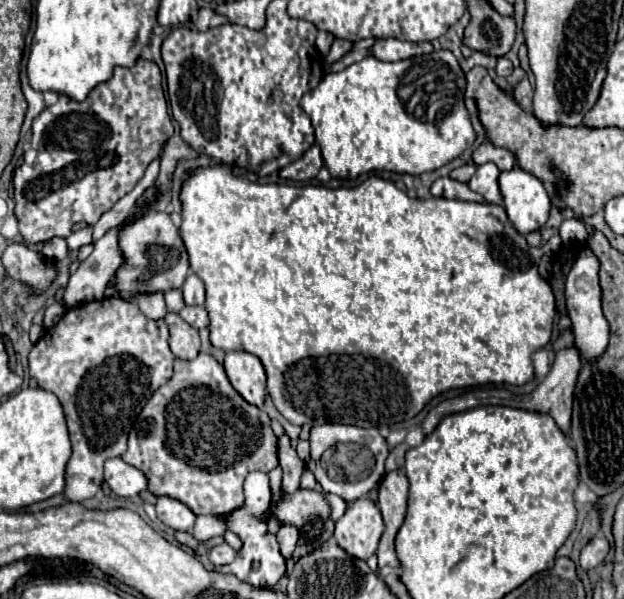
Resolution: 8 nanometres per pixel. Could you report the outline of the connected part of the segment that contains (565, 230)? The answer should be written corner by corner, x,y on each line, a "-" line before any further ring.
570,217
570,219
564,219
562,225
560,225
560,239
564,243
570,243
570,241
580,243
580,241
588,239
588,231
586,231
586,227
580,219

